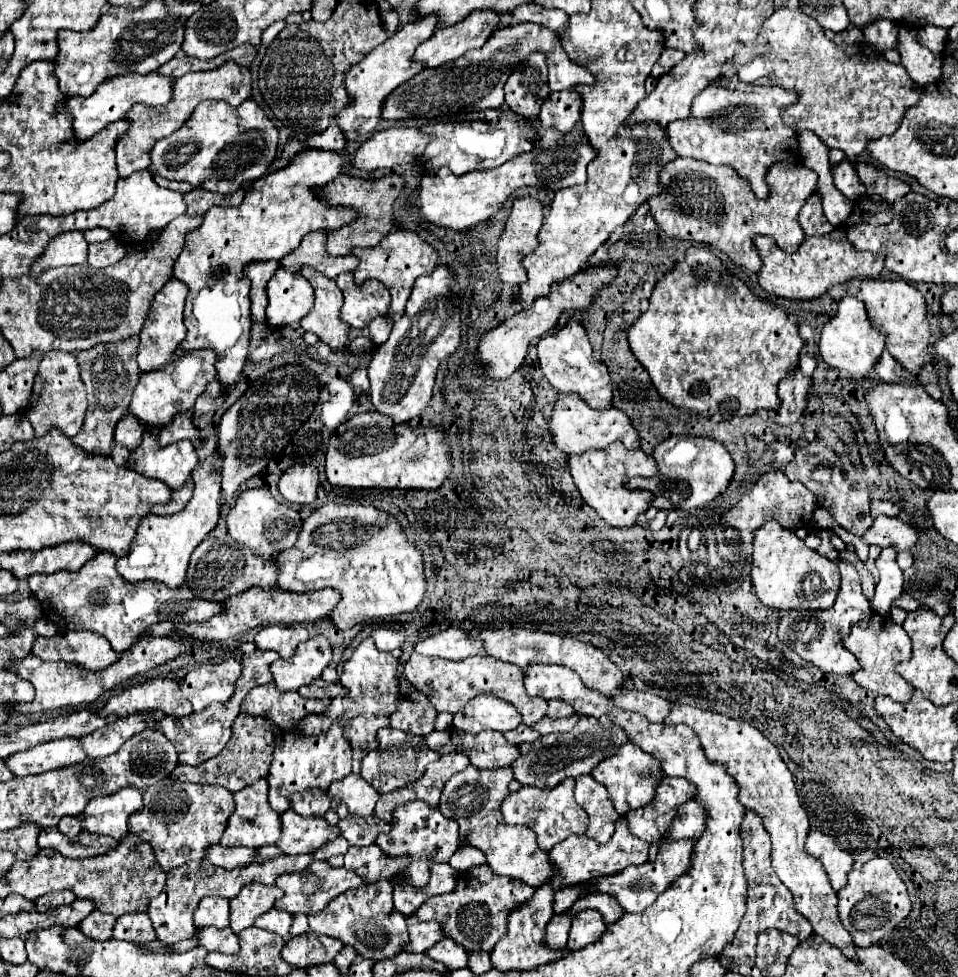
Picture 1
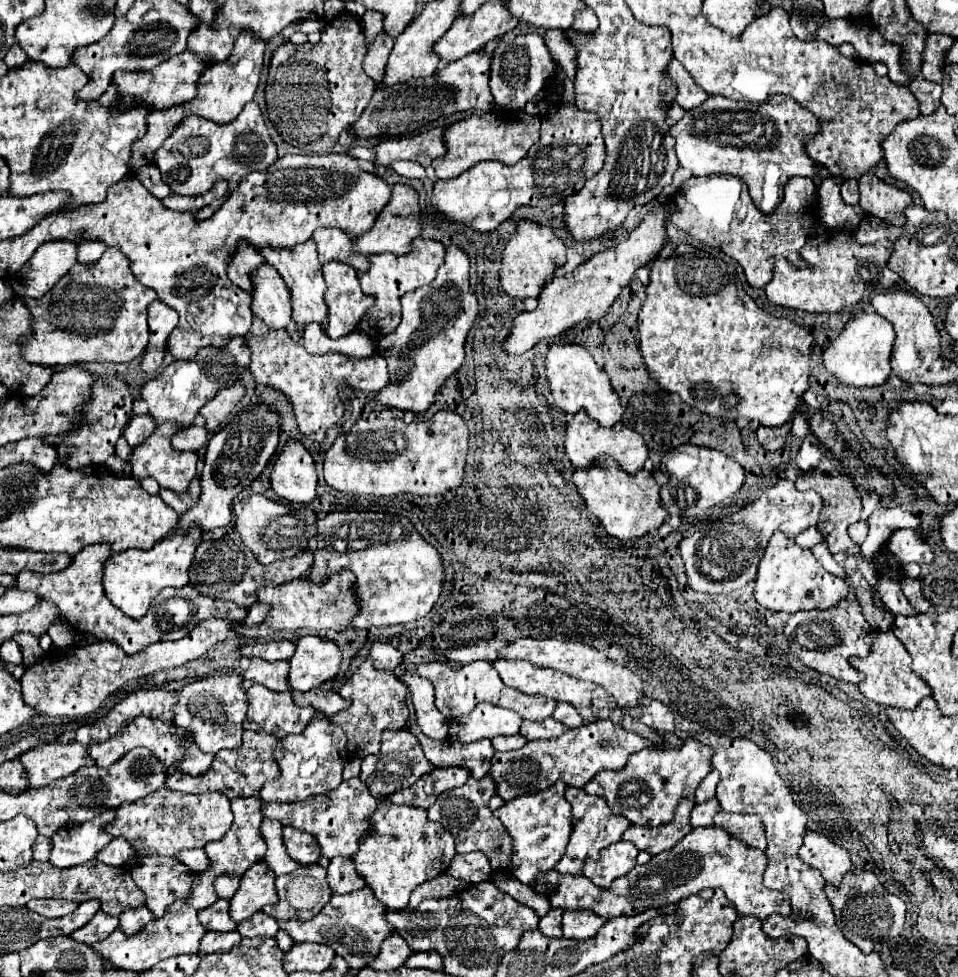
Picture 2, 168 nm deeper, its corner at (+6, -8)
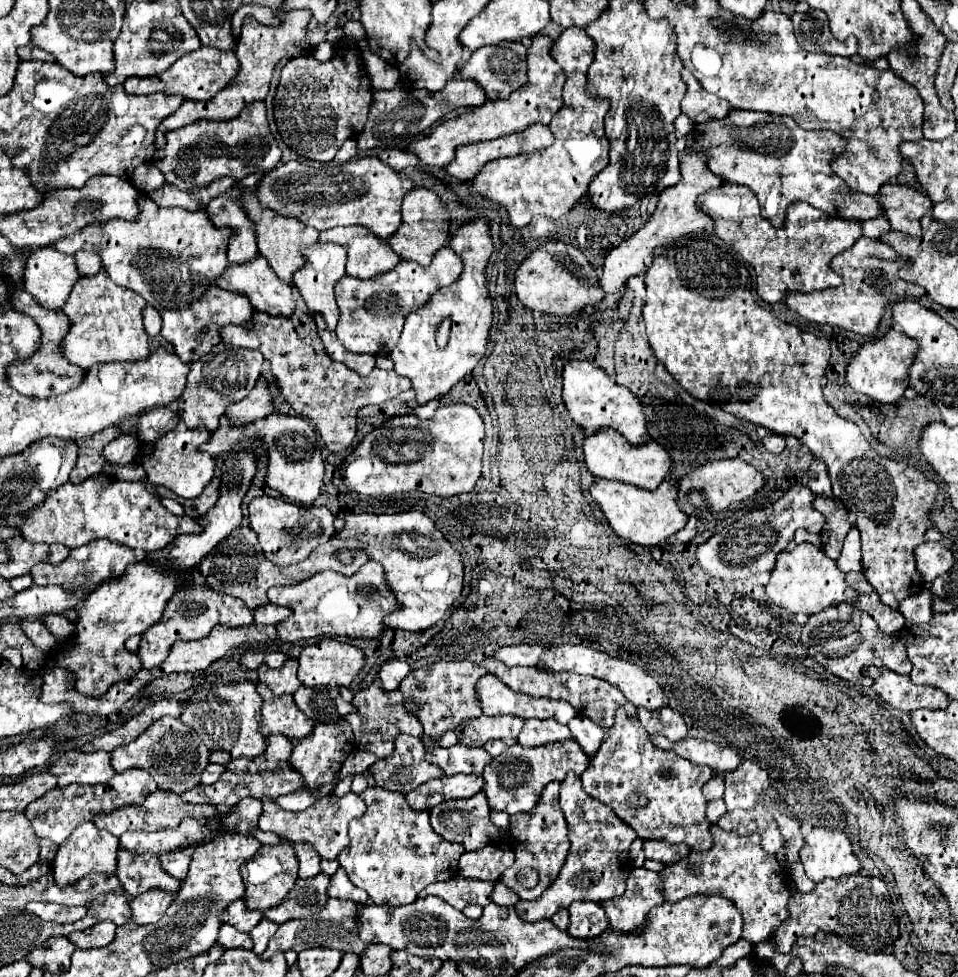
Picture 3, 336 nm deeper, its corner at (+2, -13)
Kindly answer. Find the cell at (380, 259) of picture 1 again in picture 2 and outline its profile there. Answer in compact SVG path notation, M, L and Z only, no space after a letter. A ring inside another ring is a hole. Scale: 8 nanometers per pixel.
M421 236L411 242L411 252L407 252L403 256L395 256L395 254L369 256L371 268L367 272L357 272L357 278L359 278L363 292L375 294L377 300L371 306L371 310L365 314L365 320L361 322L359 330L363 330L371 340L379 340L381 336L387 336L389 332L393 332L397 328L397 324L401 322L399 298L409 290L429 284L435 278L435 272L441 266L443 256L445 256L445 248L441 242L431 240L431 238L421 238Z

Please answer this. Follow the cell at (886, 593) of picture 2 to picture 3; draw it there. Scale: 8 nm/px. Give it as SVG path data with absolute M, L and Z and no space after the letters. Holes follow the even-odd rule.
M923 589L917 595L911 595L909 599L903 599L901 607L899 607L899 613L903 613L903 617L907 621L911 621L913 625L921 625L921 623L927 623L933 617L931 605L933 605L933 593Z

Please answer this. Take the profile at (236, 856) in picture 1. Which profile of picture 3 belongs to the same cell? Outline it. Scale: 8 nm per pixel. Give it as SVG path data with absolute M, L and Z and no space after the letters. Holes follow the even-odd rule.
M177 851L177 853L165 853L159 857L159 863L165 873L173 875L175 879L185 879L191 863L191 851Z

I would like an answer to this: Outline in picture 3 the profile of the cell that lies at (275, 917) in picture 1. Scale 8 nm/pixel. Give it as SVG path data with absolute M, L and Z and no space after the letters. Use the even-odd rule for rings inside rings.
M263 919L257 927L253 927L251 929L251 939L253 939L253 943L255 943L255 947L253 947L253 951L257 953L257 955L261 955L263 951L265 951L265 947L267 947L267 943L269 943L269 939L273 937L273 933L277 931L277 923L273 923L273 921L269 921L269 919Z

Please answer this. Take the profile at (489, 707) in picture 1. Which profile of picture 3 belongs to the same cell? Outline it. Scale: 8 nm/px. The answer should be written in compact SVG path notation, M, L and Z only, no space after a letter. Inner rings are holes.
M499 715L499 717L475 717L467 719L457 727L457 737L459 743L469 745L469 747L483 747L489 739L517 739L523 729L523 719L521 717L509 717L509 715Z

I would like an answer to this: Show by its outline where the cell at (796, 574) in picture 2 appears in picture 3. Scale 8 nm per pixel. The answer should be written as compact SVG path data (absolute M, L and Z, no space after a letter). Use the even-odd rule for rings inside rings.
M801 543L793 551L783 551L777 555L775 569L771 571L771 579L767 583L769 599L791 611L791 613L821 613L827 607L833 607L843 601L857 601L859 593L845 583L845 573L831 561L819 547L811 543Z

